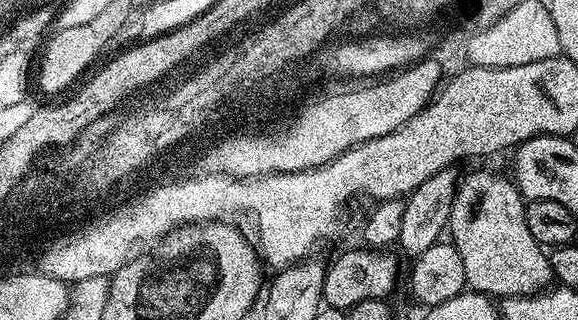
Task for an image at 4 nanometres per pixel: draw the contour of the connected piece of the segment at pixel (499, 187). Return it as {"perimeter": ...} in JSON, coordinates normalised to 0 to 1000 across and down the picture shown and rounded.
{"perimeter":[[[822,528],[817,541],[803,538],[784,622],[777,741],[787,781],[798,797],[810,894],[824,916],[848,922],[856,934],[915,928],[920,916],[941,913],[955,888],[948,781],[933,766],[929,747],[922,747],[912,694],[908,619],[891,588],[891,569],[882,550],[869,553],[867,544],[848,541],[843,528]]]}

